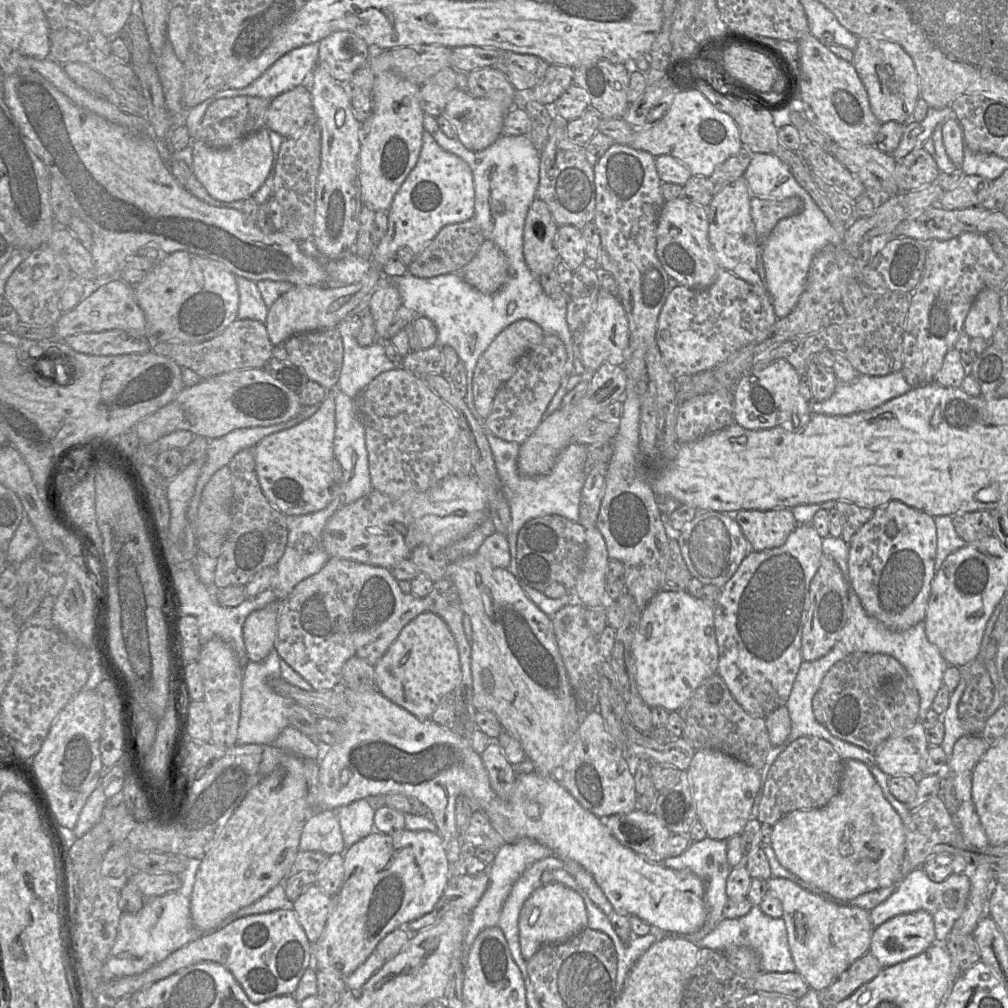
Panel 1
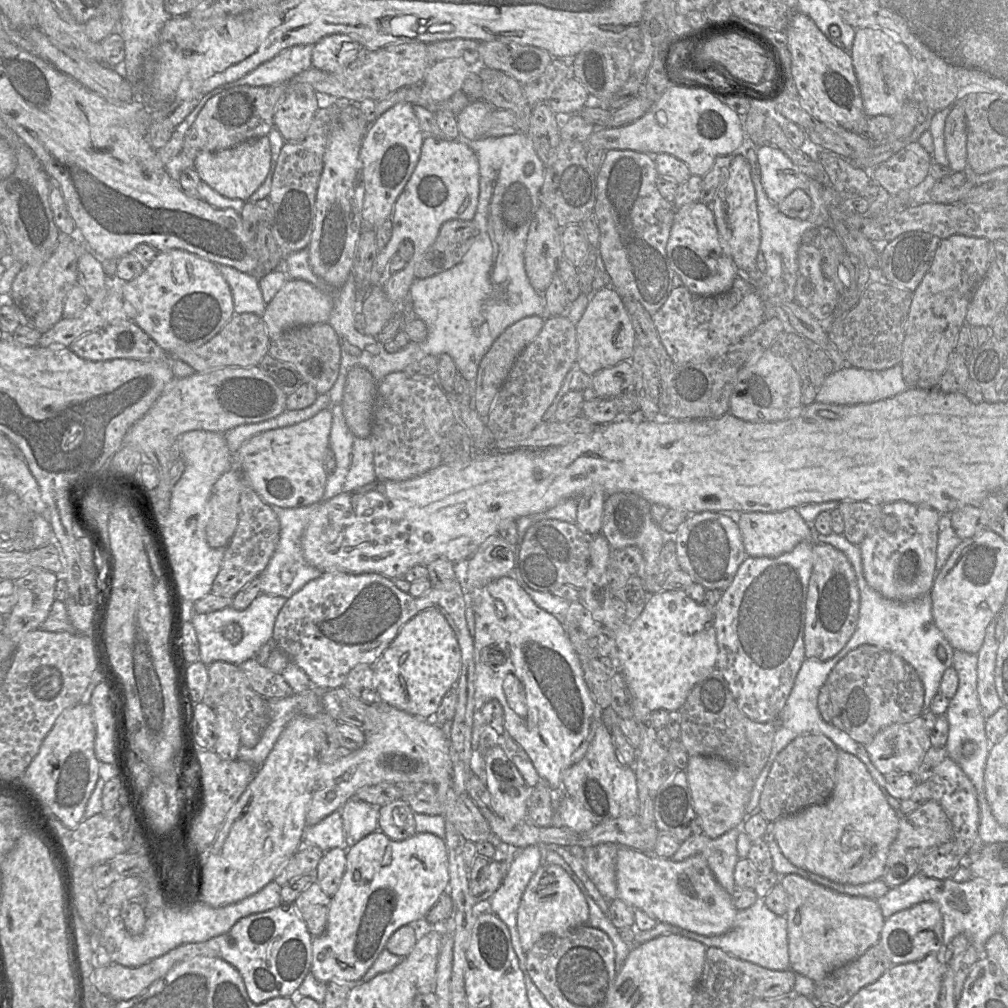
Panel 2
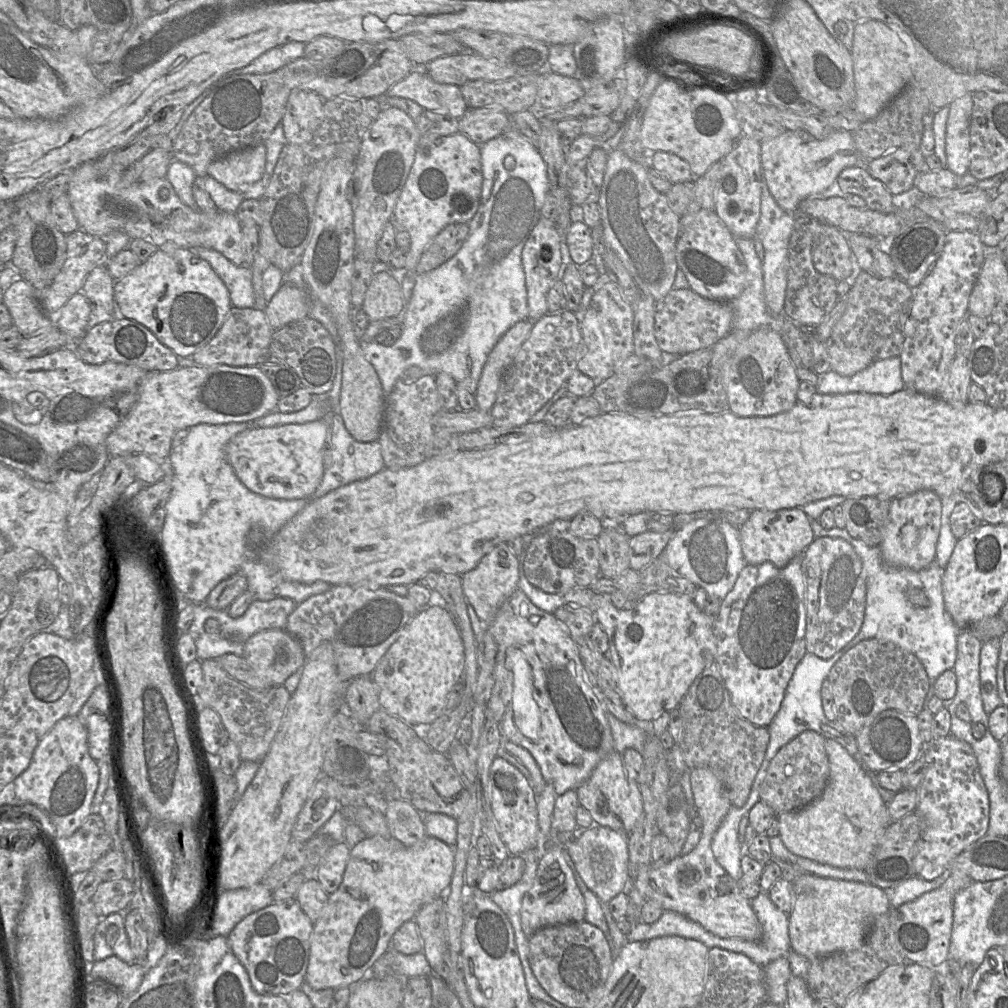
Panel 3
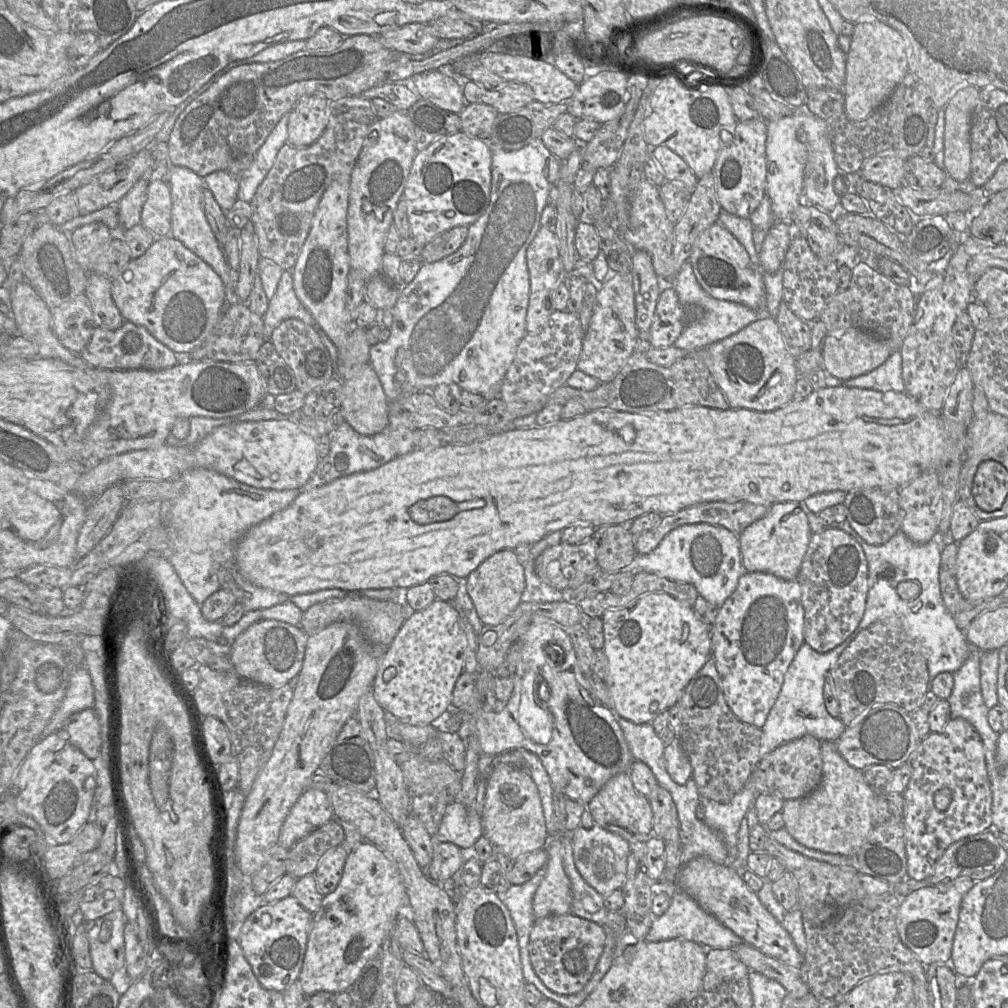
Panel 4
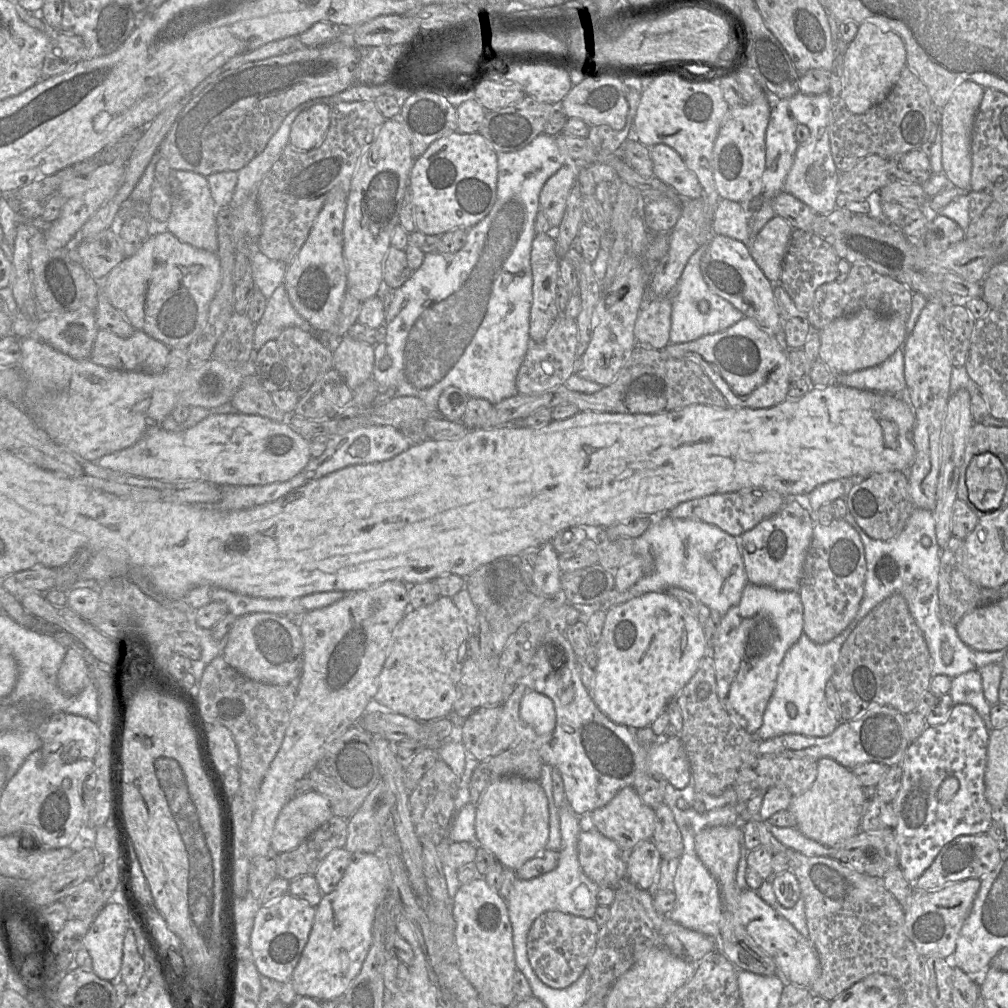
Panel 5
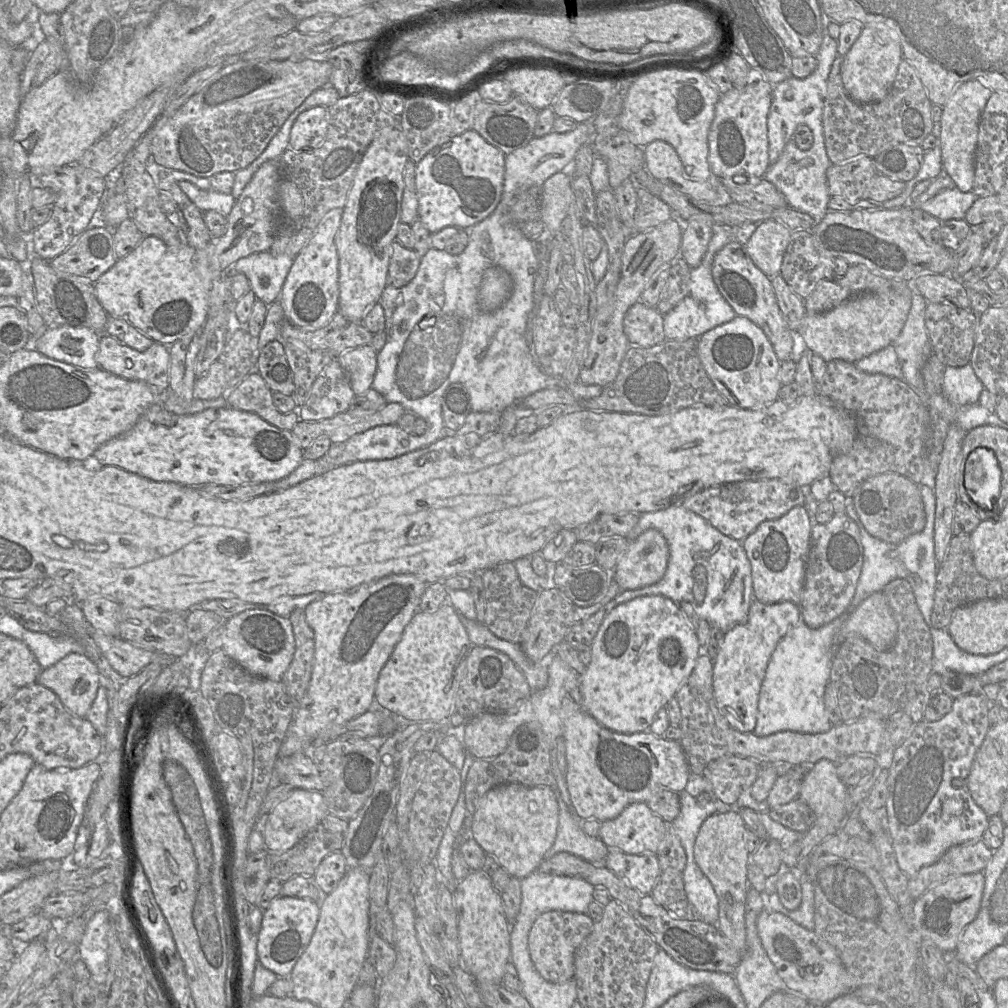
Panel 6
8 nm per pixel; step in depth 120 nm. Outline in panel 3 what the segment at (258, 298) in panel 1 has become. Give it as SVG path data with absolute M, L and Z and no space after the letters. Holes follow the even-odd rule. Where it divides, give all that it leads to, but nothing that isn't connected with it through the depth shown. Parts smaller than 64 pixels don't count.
M196 247L192 250L197 256L206 260L223 281L233 307L254 308L256 306L250 267L235 265L214 249Z

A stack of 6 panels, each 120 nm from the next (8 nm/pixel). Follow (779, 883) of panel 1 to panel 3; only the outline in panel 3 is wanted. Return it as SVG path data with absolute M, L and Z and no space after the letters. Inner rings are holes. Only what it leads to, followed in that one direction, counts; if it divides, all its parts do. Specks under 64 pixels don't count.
M799 873L792 885L793 907L788 915L791 950L808 960L858 950L864 944L873 920L891 910L886 891L870 882Z

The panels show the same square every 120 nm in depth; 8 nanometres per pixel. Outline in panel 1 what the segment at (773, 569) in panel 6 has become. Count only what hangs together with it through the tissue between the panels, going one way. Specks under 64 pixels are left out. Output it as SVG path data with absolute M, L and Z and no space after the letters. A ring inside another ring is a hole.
M789 508L768 511L740 510L736 522L753 551L782 546L798 523Z

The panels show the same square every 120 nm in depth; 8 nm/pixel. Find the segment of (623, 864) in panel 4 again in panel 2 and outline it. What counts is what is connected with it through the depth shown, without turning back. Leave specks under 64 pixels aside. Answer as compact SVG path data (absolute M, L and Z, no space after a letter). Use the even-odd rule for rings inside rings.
M604 843L584 849L583 868L600 894L608 902L617 897L616 858L619 847Z

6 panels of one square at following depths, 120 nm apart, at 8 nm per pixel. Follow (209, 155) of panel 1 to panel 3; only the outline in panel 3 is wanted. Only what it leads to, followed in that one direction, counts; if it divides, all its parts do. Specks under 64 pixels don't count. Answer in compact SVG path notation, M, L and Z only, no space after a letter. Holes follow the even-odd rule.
M259 143L216 158L208 165L207 175L242 193L262 177L265 164L266 147Z

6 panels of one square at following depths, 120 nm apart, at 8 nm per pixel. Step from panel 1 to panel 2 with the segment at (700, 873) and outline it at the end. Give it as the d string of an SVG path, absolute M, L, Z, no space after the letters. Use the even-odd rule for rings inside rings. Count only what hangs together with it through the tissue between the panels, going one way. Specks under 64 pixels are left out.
M742 825L716 839L711 839L705 834L693 834L681 843L679 850L671 859L680 862L697 854L703 855L716 881L732 894L736 887L734 870L740 859L737 853L737 838L740 831L742 831Z

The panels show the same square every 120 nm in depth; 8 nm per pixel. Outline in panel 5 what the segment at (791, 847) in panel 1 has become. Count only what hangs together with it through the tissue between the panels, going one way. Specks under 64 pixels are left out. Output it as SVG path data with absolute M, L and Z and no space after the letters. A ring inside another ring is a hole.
M822 757L817 761L817 777L812 786L803 794L793 796L788 809L795 816L796 828L803 835L826 847L833 847L860 830L867 800L864 787L851 769L832 758Z

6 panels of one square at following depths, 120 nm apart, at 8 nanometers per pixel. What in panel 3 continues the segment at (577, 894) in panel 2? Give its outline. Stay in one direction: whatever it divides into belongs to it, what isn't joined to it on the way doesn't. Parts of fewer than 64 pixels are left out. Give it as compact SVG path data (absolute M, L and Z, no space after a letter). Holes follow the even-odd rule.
M552 846L546 851L538 864L533 885L522 899L521 927L528 938L546 926L585 921L584 897L563 857L563 849Z

